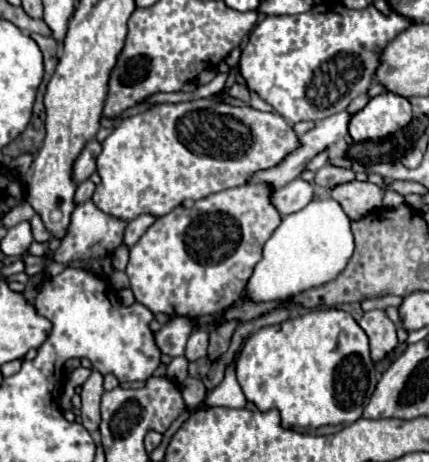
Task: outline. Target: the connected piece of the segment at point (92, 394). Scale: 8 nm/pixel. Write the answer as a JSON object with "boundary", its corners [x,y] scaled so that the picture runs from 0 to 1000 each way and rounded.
{"boundary":[[[214,801],[205,823],[191,831],[191,848],[186,848],[191,918],[214,939],[224,939],[228,918],[233,918],[233,861],[238,861],[238,848],[242,848],[238,827],[242,827],[238,810],[228,801]]]}

